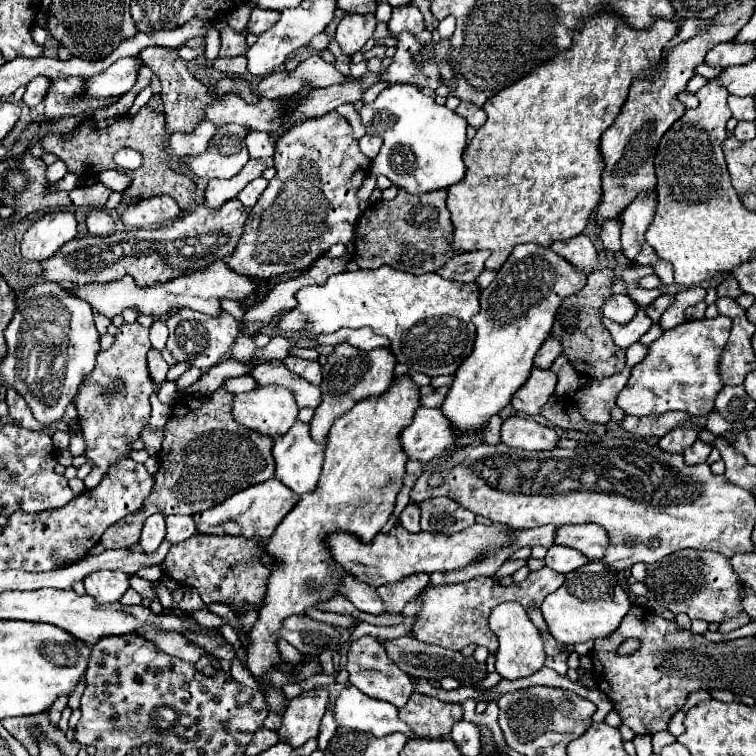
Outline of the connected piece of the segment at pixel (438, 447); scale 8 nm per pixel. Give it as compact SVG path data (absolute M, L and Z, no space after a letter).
M419 407L413 415L413 421L399 433L403 453L421 463L429 463L455 443L471 445L477 439L481 439L481 431L473 433L473 437L453 437L453 429L449 429L449 421L445 421L441 409L427 407Z

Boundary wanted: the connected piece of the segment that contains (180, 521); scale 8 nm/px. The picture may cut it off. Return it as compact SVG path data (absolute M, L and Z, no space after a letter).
M169 515L167 517L167 535L165 541L169 541L171 545L177 545L189 537L193 537L197 533L193 519L187 515Z

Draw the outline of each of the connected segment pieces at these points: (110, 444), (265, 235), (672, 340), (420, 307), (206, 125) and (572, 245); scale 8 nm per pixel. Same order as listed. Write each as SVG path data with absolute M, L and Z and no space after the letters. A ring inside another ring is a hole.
M125 323L115 335L115 343L107 351L101 351L97 355L97 365L93 373L85 379L85 385L81 385L81 393L73 401L87 443L85 457L95 465L91 469L91 473L95 475L89 473L83 479L87 489L101 481L103 473L113 461L127 457L133 451L131 443L139 439L139 433L149 419L149 395L155 391L155 385L153 381L149 381L149 371L145 365L145 355L149 349L149 331L143 329L139 323Z
M331 111L317 119L303 121L301 125L289 129L289 133L283 133L275 141L273 157L277 175L269 181L257 205L251 209L245 227L245 237L241 237L235 253L227 261L231 269L247 277L257 277L259 281L267 281L269 277L279 273L307 269L331 245L351 243L351 239L355 237L357 221L361 217L357 191L365 179L365 173L369 173L371 165L371 159L361 153L357 141L351 137L349 123L337 111Z
M717 315L715 319L695 319L665 331L649 345L643 361L631 369L625 389L617 397L617 405L625 415L651 415L667 411L685 411L693 415L707 415L713 409L715 397L723 387L719 373L721 351L727 345L731 319Z
M383 265L375 271L353 271L353 273L337 273L331 275L325 285L309 285L301 287L295 293L297 305L283 313L277 321L277 329L285 333L297 333L307 331L313 335L319 333L333 333L341 327L349 329L361 329L371 327L377 335L385 335L391 341L391 353L399 363L405 363L413 371L421 371L429 377L435 375L453 375L457 371L457 365L469 355L469 349L473 349L473 337L475 329L471 323L471 317L479 311L479 289L475 283L457 283L447 281L439 277L437 273L425 273L425 275L411 275L397 271L389 265Z
M203 121L197 125L197 129L189 135L173 133L169 141L169 153L171 155L203 155L209 149L209 141L215 135L215 125L209 121Z
M577 235L569 241L555 241L551 249L585 275L593 273L597 265L597 249L587 235Z

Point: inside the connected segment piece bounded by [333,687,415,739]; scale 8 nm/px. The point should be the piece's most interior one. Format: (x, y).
(354, 709)

